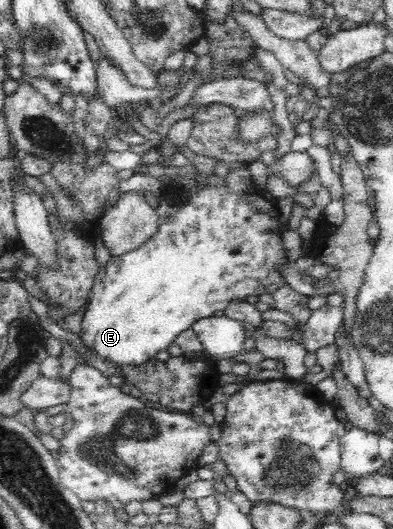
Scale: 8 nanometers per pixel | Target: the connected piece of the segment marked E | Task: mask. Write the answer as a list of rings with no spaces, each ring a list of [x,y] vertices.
[[[198,178],[199,183],[194,185],[194,189],[189,194],[185,193],[177,181],[172,184],[168,184],[163,188],[162,198],[175,205],[178,209],[174,215],[170,217],[161,217],[159,228],[156,230],[154,236],[150,240],[144,242],[138,249],[133,249],[131,252],[123,253],[119,256],[113,256],[103,266],[99,267],[99,272],[96,274],[94,285],[91,289],[91,295],[88,301],[88,307],[84,311],[84,317],[81,323],[82,341],[104,361],[108,363],[120,363],[120,365],[140,365],[145,361],[150,361],[156,357],[159,351],[164,351],[168,346],[173,343],[174,338],[185,329],[190,329],[192,323],[196,319],[202,317],[210,317],[215,311],[225,311],[228,307],[228,303],[232,301],[239,301],[248,297],[248,295],[260,296],[263,293],[274,293],[278,291],[282,285],[284,285],[284,277],[280,274],[278,267],[282,265],[292,265],[294,263],[288,262],[286,251],[284,250],[284,243],[282,242],[283,227],[279,221],[276,221],[277,217],[273,217],[271,213],[261,213],[256,205],[250,204],[246,200],[247,192],[240,190],[239,192],[228,191],[225,180],[221,190],[216,190],[210,184],[206,184],[206,181]]]

